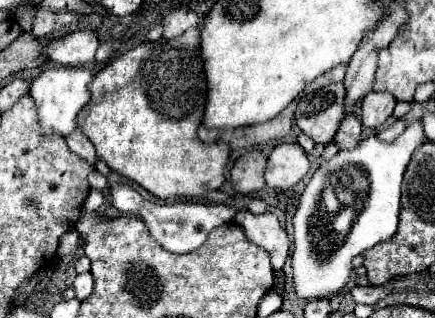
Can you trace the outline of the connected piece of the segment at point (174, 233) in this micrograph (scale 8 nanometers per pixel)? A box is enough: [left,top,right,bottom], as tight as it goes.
[89,170,237,254]

